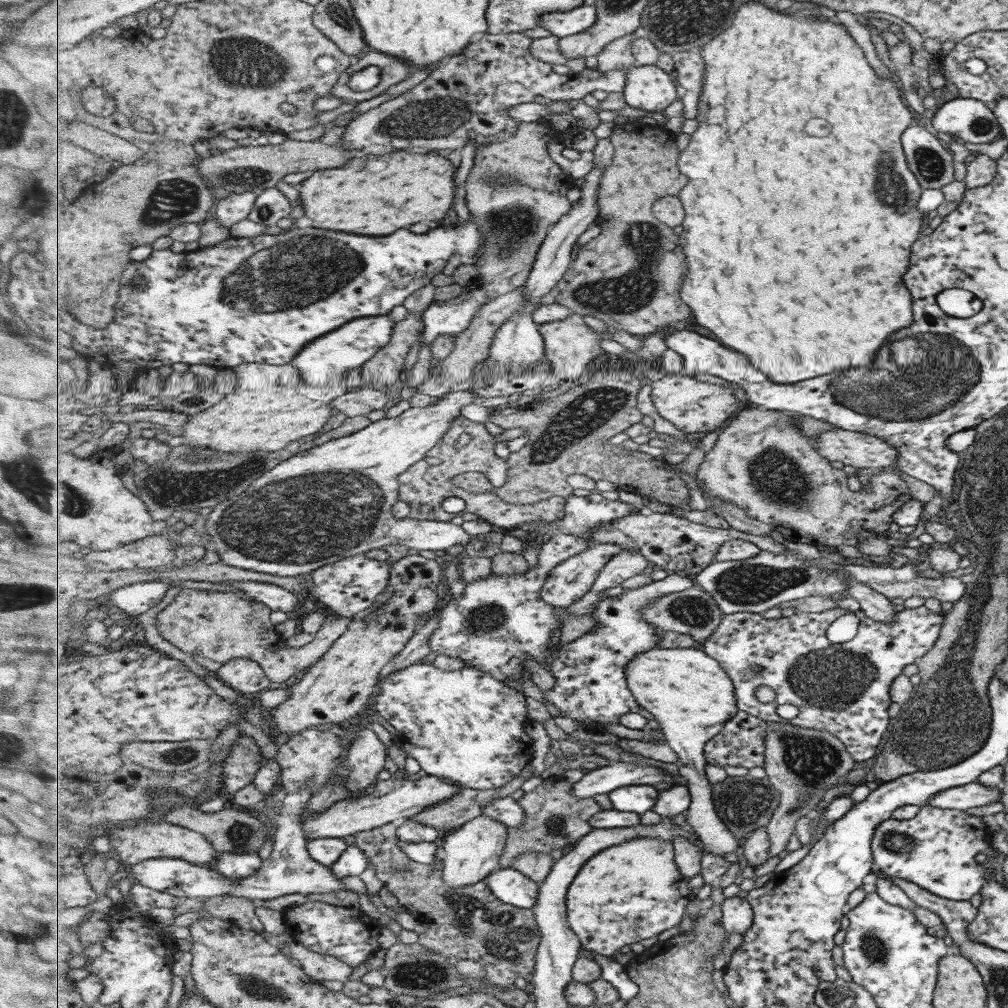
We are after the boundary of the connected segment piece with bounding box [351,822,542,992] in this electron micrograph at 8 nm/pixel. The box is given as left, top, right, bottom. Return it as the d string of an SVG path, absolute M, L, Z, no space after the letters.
M399 823L359 832L351 843L368 855L378 878L413 916L428 919L431 926L420 934L420 944L431 952L452 961L473 959L486 968L482 992L491 987L509 989L520 976L534 972L542 932L534 909L519 908L497 898L485 881L467 887L453 888L443 879L443 860L423 865L407 856L399 847Z

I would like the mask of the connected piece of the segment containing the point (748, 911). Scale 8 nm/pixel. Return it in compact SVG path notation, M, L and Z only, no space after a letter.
M737 895L725 898L721 903L723 918L722 924L726 931L737 933L744 936L754 921L754 910L751 903L745 898L739 898Z

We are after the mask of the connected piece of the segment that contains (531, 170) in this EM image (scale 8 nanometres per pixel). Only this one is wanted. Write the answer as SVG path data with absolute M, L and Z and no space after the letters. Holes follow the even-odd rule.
M542 121L523 123L512 137L475 150L474 166L464 183L465 200L471 218L483 230L484 245L482 255L474 262L480 275L471 284L485 290L491 301L527 282L550 226L557 225L573 210L575 204L567 198L567 192L572 189L567 188L571 176L549 156L549 142L563 143L566 135ZM499 174L516 179L495 182Z

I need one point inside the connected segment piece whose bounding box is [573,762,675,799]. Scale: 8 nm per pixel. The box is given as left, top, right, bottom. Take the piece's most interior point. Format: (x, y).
(603, 780)

